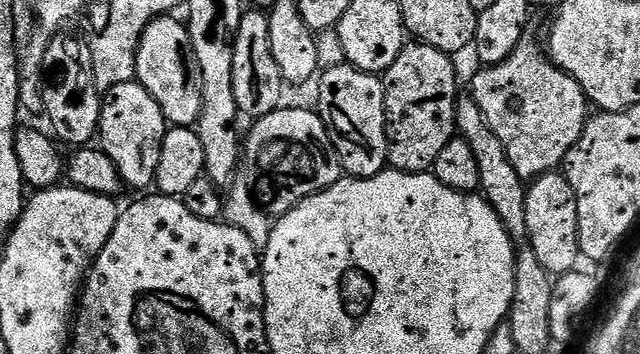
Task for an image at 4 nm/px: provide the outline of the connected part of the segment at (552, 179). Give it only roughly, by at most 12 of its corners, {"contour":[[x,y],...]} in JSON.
{"contour":[[560,171],[526,187],[527,243],[554,277],[581,256],[579,206]]}

